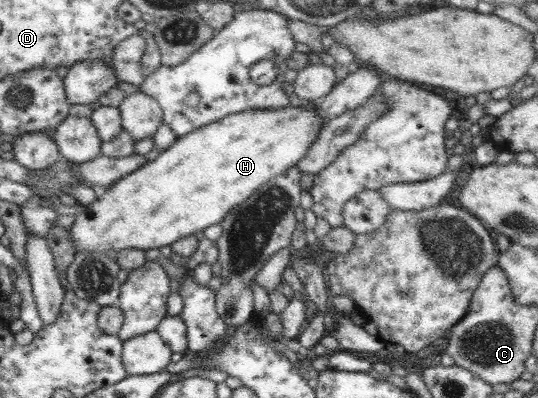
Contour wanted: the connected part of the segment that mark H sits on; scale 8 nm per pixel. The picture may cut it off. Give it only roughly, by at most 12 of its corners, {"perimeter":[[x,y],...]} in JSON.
{"perimeter":[[319,108],[178,137],[82,206],[81,252],[161,249],[298,164]]}

